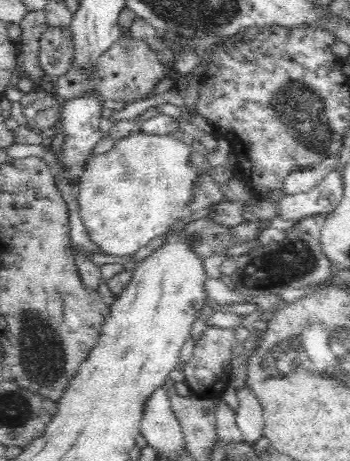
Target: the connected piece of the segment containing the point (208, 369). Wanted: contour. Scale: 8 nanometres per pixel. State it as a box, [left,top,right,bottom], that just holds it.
[182,326,234,397]

